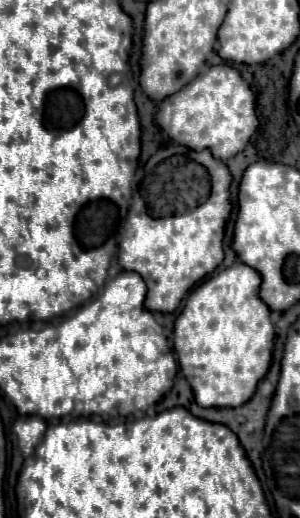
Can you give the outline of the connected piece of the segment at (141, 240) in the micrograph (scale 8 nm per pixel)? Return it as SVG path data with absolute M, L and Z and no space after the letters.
M170 144L166 148L160 148L144 164L144 178L132 196L132 206L128 210L128 218L120 236L118 264L122 270L136 272L144 278L148 286L148 294L144 300L146 310L160 314L174 312L182 298L194 288L194 284L222 262L224 226L232 208L228 186L230 172L226 164L222 160L216 160L208 150L196 152L184 146Z

